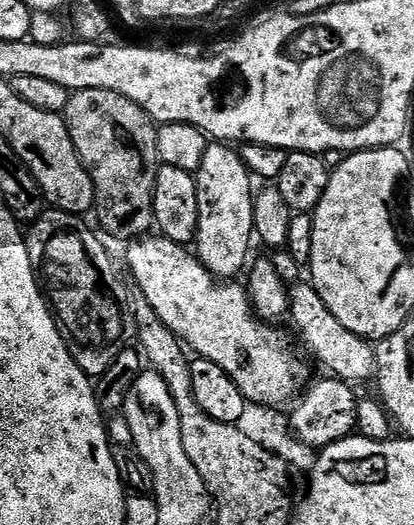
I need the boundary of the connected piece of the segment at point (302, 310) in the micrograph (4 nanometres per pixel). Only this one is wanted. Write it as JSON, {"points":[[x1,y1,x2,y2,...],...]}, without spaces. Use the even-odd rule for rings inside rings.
{"points":[[310,283,304,285,292,284,289,289,291,298,291,311,289,321,295,324,294,332,303,336,302,348,312,353,325,368,328,369,332,378,356,383,355,381,367,381,376,376,375,368,375,345,366,337,353,335,349,327,345,327,338,321,337,315,325,307,325,299,316,291]]}

